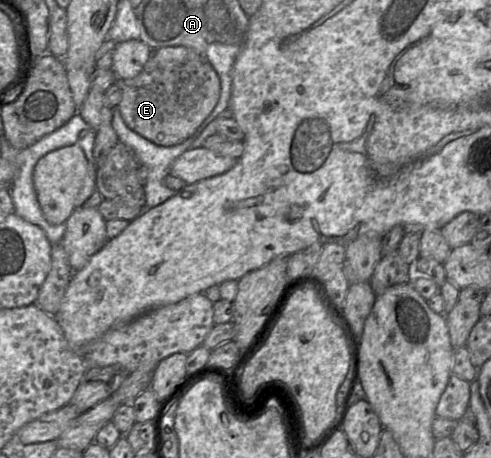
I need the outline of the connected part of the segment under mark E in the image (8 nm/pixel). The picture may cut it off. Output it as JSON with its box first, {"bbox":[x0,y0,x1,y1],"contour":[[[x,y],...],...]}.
{"bbox":[116,50,220,146],"contour":[[[153,50],[137,76],[116,82],[121,89],[121,100],[117,108],[124,123],[132,131],[159,146],[175,146],[191,137],[213,111],[220,97],[219,76],[208,61],[203,59],[202,62],[188,62],[180,71],[163,71],[157,65]]]}

